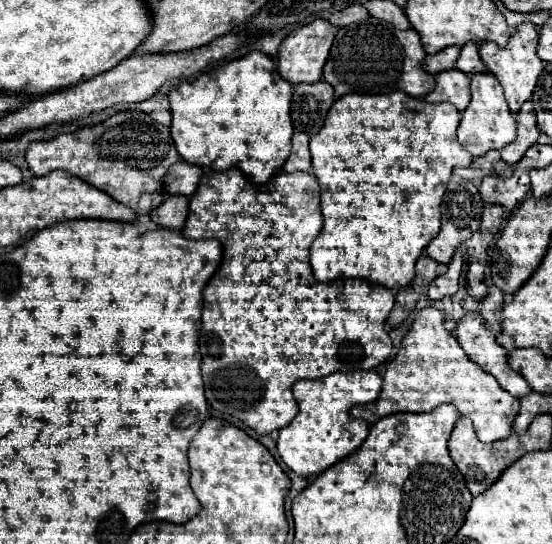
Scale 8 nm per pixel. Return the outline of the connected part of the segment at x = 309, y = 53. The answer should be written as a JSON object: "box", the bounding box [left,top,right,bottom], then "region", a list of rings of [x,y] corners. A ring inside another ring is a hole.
{"box":[278,18,338,84],"region":[[[316,18],[312,24],[306,24],[294,32],[290,32],[278,50],[278,72],[282,78],[286,78],[292,84],[300,84],[300,82],[318,82],[322,78],[322,68],[324,62],[328,58],[334,34],[338,32],[336,26],[332,26],[328,20]]]}

